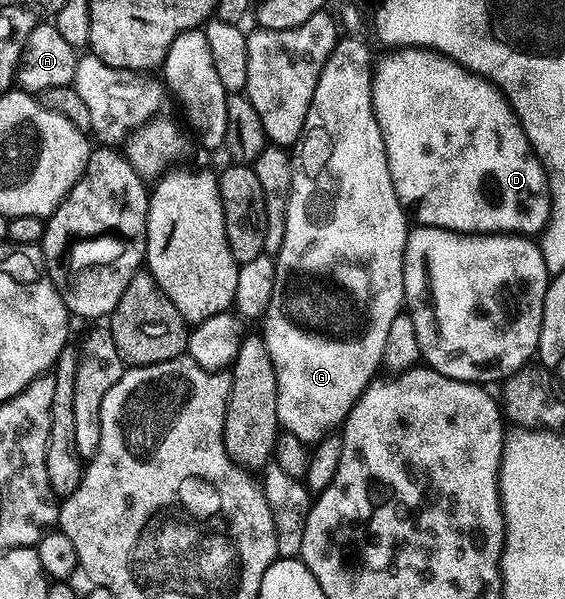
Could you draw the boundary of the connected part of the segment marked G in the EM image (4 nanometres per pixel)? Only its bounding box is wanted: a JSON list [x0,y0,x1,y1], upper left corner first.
[261,37,409,445]

